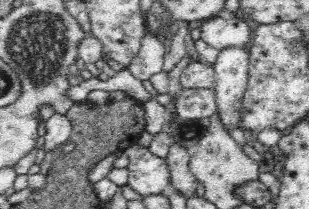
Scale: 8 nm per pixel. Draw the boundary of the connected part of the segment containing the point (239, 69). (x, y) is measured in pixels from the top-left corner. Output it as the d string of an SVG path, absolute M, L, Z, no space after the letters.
M244 47L223 48L213 63L214 95L220 123L230 132L240 129L240 105L247 87L250 64L249 50Z

